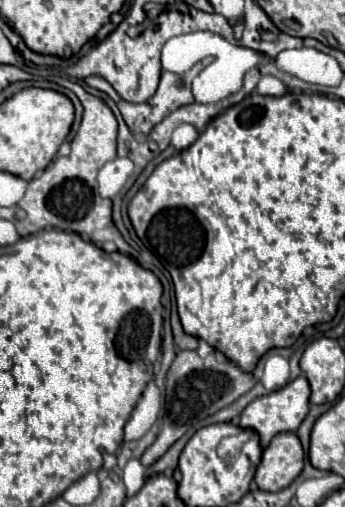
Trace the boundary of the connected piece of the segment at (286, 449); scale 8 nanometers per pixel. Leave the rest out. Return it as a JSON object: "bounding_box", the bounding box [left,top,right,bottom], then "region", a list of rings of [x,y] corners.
{"bounding_box":[254,433,304,491],"region":[[[278,433],[264,449],[254,481],[262,491],[286,489],[304,467],[304,449],[296,433]]]}

